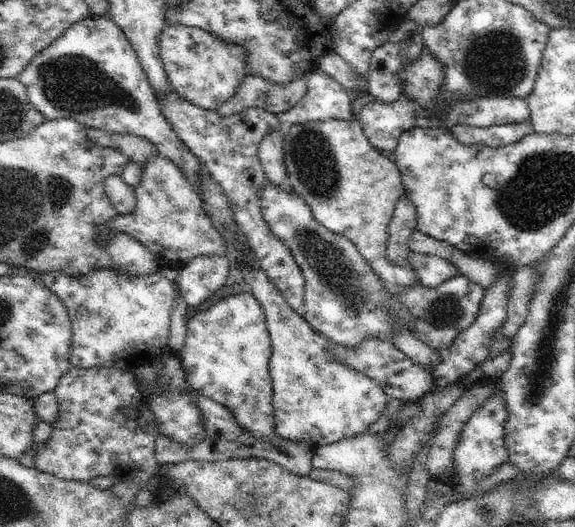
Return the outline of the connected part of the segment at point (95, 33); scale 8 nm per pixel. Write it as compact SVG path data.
M93 16L70 26L37 54L17 78L25 85L29 102L49 121L74 118L87 128L148 138L181 169L189 184L199 187L202 166L162 115L147 75L121 27L109 16Z

